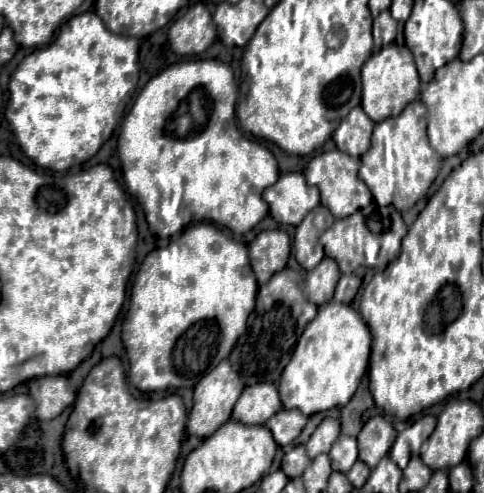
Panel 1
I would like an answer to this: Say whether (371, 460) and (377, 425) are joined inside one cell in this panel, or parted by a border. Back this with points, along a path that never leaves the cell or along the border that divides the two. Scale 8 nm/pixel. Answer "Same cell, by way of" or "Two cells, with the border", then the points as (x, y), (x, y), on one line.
Same cell, by way of (382, 442)

